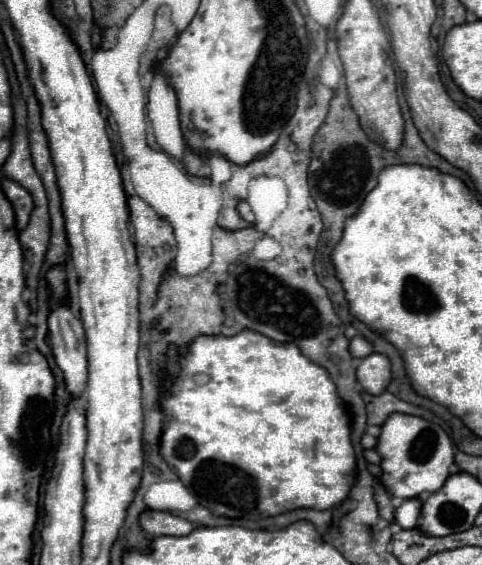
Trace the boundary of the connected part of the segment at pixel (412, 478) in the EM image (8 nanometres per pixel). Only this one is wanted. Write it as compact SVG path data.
M390 414L382 424L382 432L378 436L376 452L382 462L380 484L398 498L418 498L422 492L436 492L442 488L446 478L450 476L450 466L454 464L454 450L448 434L438 426L418 416L408 414Z

